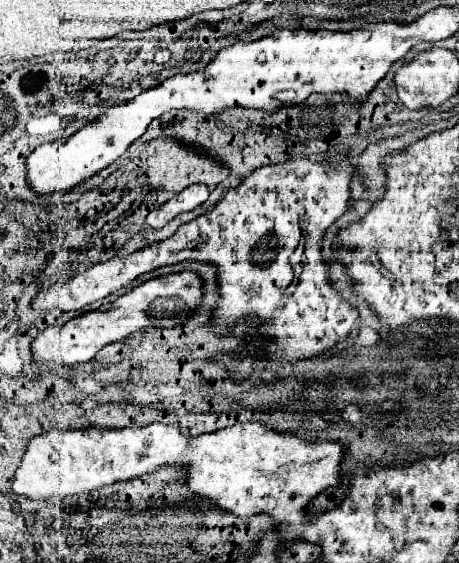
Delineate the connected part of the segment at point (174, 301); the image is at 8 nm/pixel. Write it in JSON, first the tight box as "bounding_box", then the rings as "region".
{"bounding_box":[32,272,202,368],"region":[[[180,272],[180,274],[168,274],[168,276],[146,280],[138,288],[114,300],[114,308],[108,312],[92,310],[66,322],[64,326],[50,326],[42,330],[32,342],[32,362],[38,368],[48,366],[52,362],[72,368],[76,364],[84,364],[92,360],[96,352],[104,348],[106,344],[124,340],[126,336],[138,330],[172,328],[196,310],[200,296],[202,296],[200,286],[202,284],[196,272]]]}

